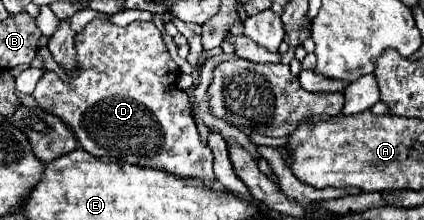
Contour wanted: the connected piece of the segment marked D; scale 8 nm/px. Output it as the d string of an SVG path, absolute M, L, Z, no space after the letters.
M95 18L75 34L75 50L77 50L77 70L67 72L67 80L57 76L57 72L47 70L37 88L33 90L33 98L37 106L53 112L63 122L71 126L83 150L93 156L109 156L123 162L131 162L137 166L147 166L155 170L169 170L179 178L199 178L203 186L217 188L217 178L213 174L213 152L201 140L197 124L191 114L189 96L175 88L179 80L179 66L169 56L169 50L163 42L163 34L153 22L131 22L129 26L115 26L109 20Z

